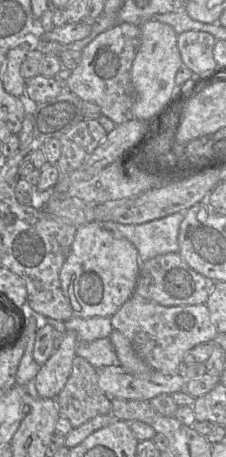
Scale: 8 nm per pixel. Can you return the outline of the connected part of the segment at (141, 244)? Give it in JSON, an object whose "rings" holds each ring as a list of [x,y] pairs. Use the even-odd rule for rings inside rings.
{"rings":[[[185,212],[142,224],[120,224],[113,221],[100,223],[103,228],[120,234],[137,249],[140,264],[158,255],[179,253],[178,234]]]}

